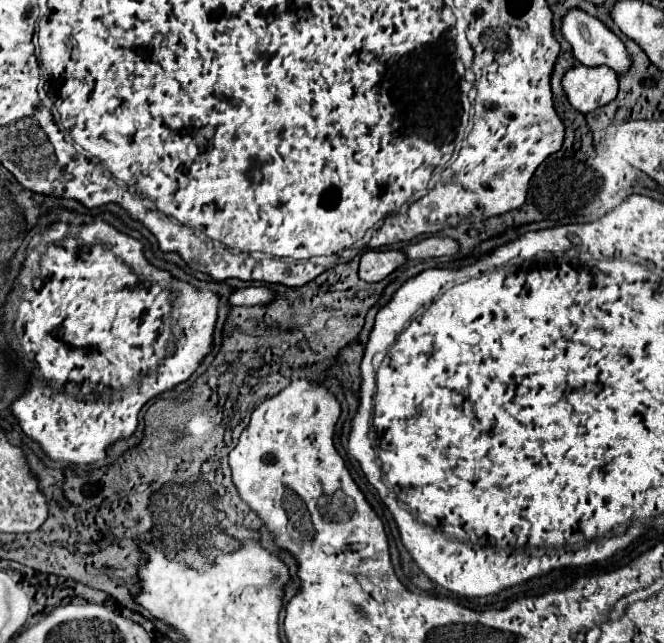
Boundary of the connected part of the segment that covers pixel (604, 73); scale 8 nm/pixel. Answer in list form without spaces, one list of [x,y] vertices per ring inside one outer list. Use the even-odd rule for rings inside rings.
[[[577,65],[565,73],[563,89],[579,113],[591,113],[617,97],[619,81],[617,73],[609,67]]]

